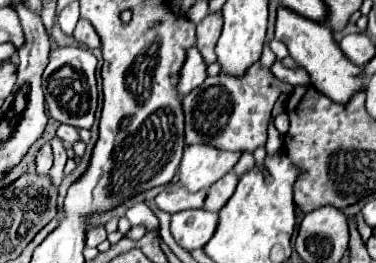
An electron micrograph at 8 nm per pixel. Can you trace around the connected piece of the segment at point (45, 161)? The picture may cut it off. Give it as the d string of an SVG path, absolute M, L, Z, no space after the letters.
M46 142L36 154L36 172L46 174L50 168L52 168L52 148L50 142Z

